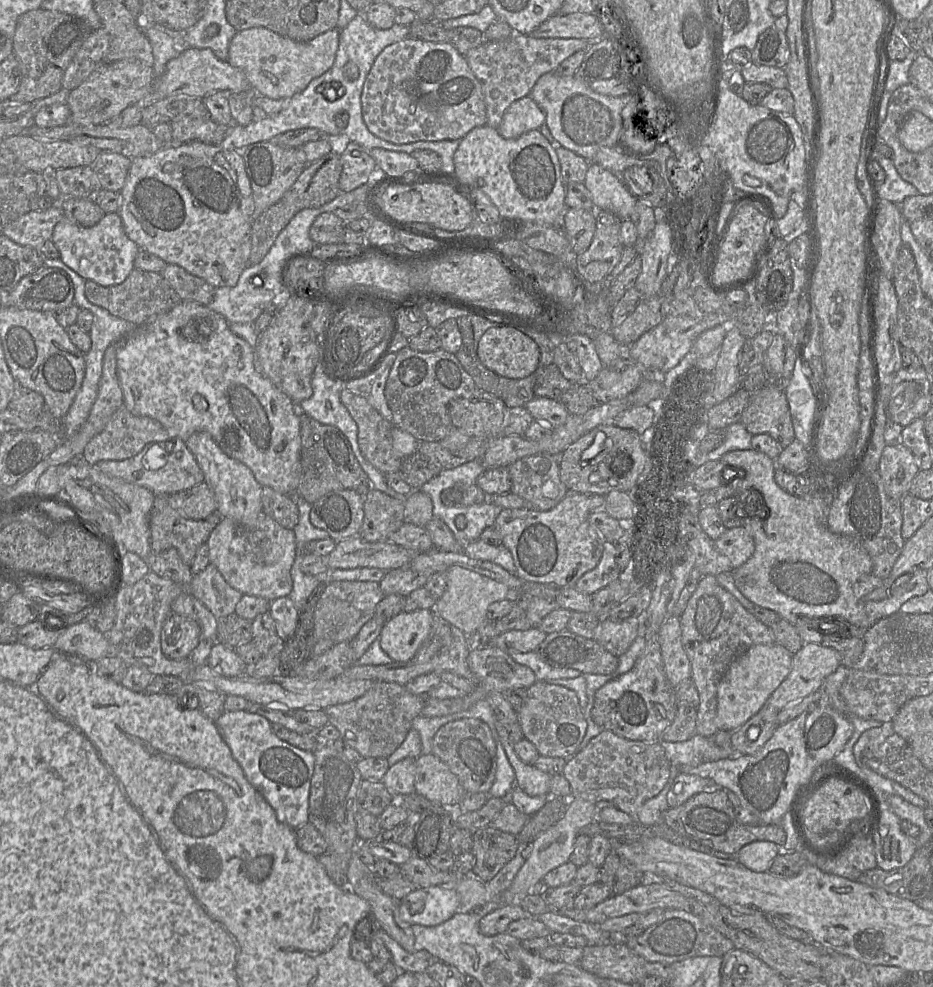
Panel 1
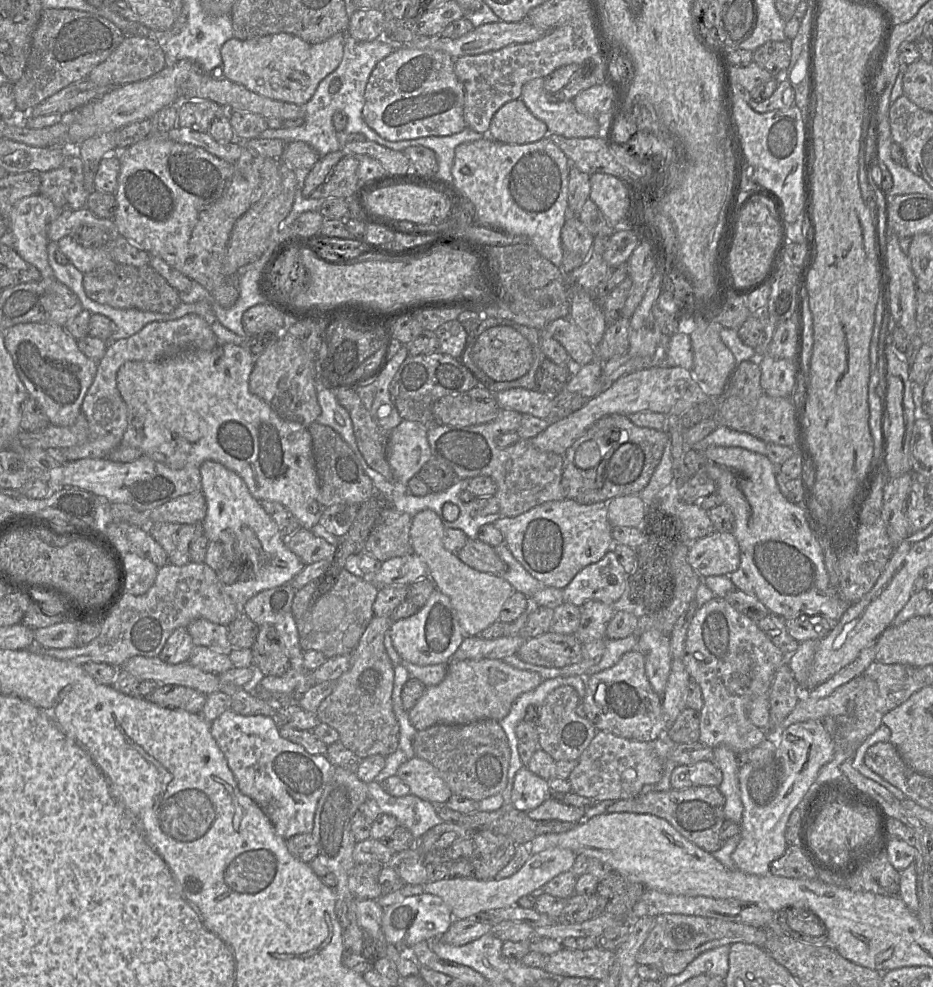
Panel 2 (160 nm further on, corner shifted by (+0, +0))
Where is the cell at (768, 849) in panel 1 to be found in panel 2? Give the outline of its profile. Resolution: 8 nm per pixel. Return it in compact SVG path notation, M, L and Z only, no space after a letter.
M818 720L794 723L779 729L776 749L767 758L741 764L738 771L743 813L740 840L731 858L735 868L752 875L769 873L770 865L786 851L785 830L792 811L799 805L822 766L835 752L835 740Z

